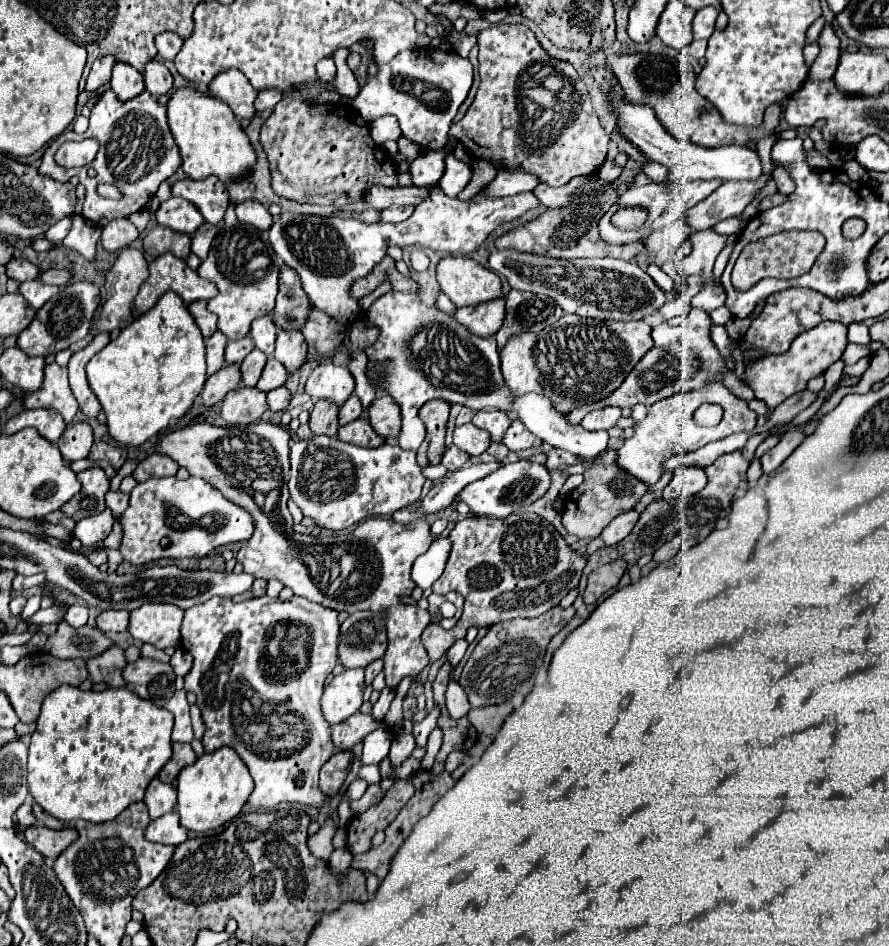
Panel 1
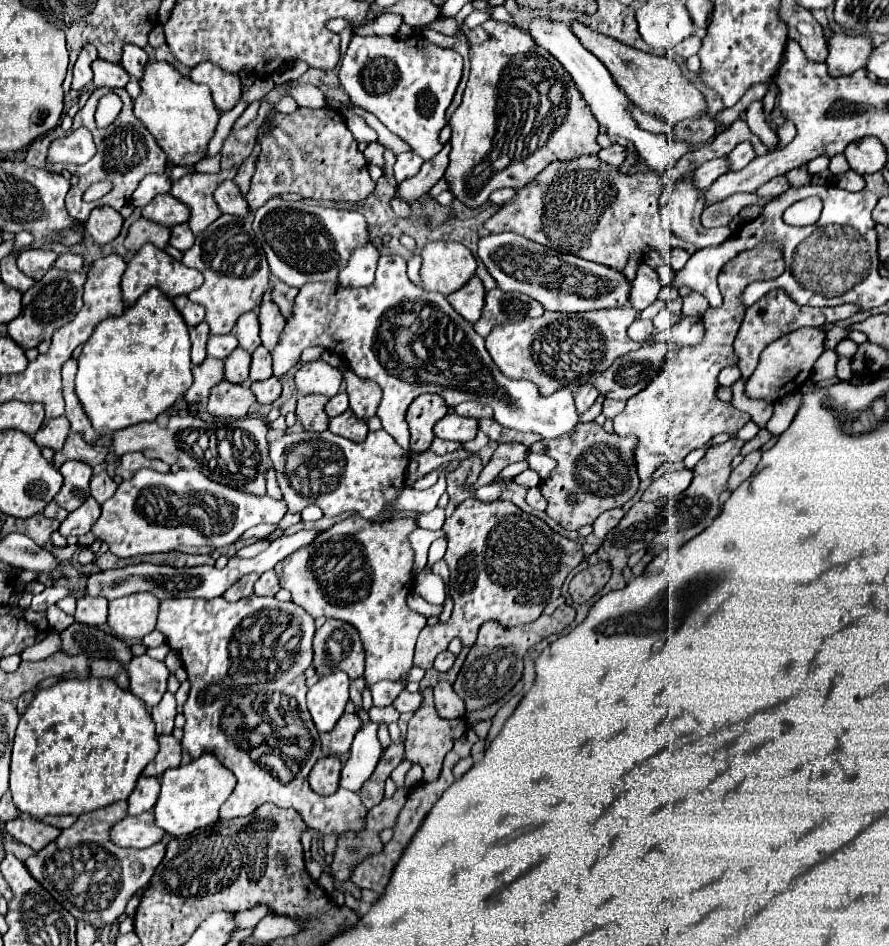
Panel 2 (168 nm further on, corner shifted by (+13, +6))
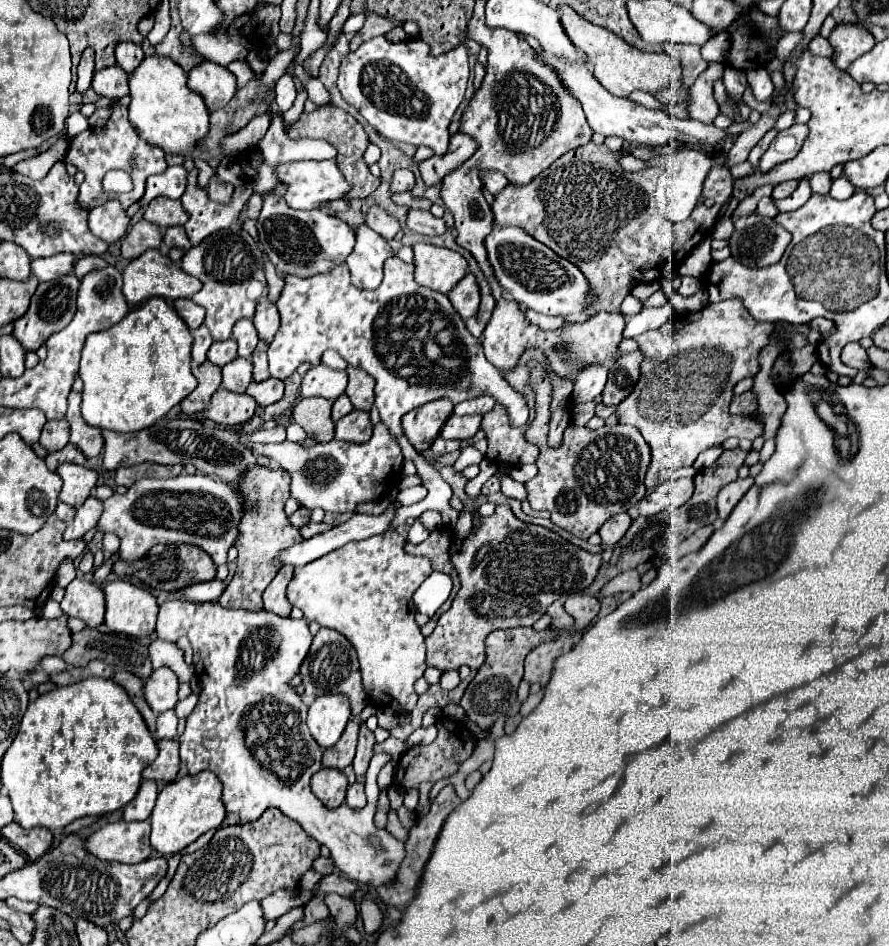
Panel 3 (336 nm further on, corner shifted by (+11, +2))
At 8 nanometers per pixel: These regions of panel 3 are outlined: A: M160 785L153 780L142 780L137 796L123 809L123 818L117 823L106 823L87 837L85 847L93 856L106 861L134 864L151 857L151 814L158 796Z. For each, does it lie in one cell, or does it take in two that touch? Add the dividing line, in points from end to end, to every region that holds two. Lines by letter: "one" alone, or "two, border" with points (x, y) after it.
A: two, border (122, 819), (127, 821), (149, 820)

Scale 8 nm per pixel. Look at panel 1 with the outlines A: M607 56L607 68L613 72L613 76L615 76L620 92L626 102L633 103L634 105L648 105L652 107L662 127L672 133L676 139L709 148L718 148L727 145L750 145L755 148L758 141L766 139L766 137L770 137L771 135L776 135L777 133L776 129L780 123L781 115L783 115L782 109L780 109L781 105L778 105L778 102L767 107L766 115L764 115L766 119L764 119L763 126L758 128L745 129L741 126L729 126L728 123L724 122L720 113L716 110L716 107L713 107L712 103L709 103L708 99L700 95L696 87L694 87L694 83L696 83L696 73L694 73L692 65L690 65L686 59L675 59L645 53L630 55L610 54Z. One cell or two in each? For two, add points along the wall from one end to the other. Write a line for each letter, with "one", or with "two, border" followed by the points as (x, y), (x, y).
A: one

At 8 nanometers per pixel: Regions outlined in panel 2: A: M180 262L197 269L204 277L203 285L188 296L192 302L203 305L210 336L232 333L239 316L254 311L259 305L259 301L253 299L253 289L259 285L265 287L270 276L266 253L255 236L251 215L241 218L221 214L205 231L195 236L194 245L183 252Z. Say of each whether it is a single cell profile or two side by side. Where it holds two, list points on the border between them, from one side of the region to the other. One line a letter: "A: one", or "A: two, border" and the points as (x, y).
A: one

